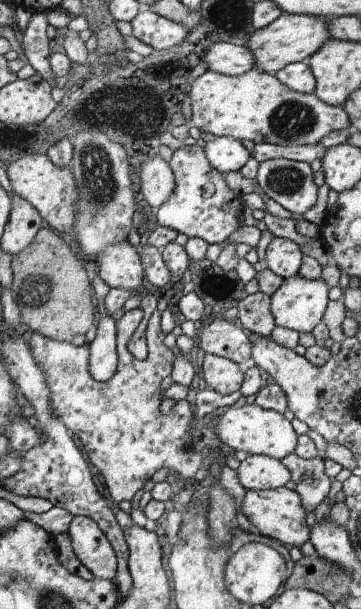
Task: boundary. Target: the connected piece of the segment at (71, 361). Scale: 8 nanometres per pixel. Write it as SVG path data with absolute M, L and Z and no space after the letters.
M136 307L134 311L128 311L120 321L116 322L118 367L114 377L104 382L95 380L95 377L91 375L89 345L76 347L68 341L50 339L40 333L27 333L30 353L36 365L40 367L40 371L46 373L46 381L50 389L50 407L54 415L62 419L62 423L73 435L80 437L90 463L100 471L112 499L119 504L122 501L131 502L134 495L160 469L168 469L171 476L177 477L184 477L181 476L181 471L186 471L188 475L196 473L192 471L192 467L188 467L188 463L192 463L192 455L189 455L189 452L201 449L199 437L196 436L198 427L193 423L194 414L187 400L170 403L168 391L164 391L164 379L171 377L174 371L176 351L172 351L173 348L168 346L169 334L168 331L164 331L164 315L162 314L162 311L156 309L147 324L145 337L148 356L143 361L139 361L128 351L128 341L132 339L134 331L144 316L142 309Z

